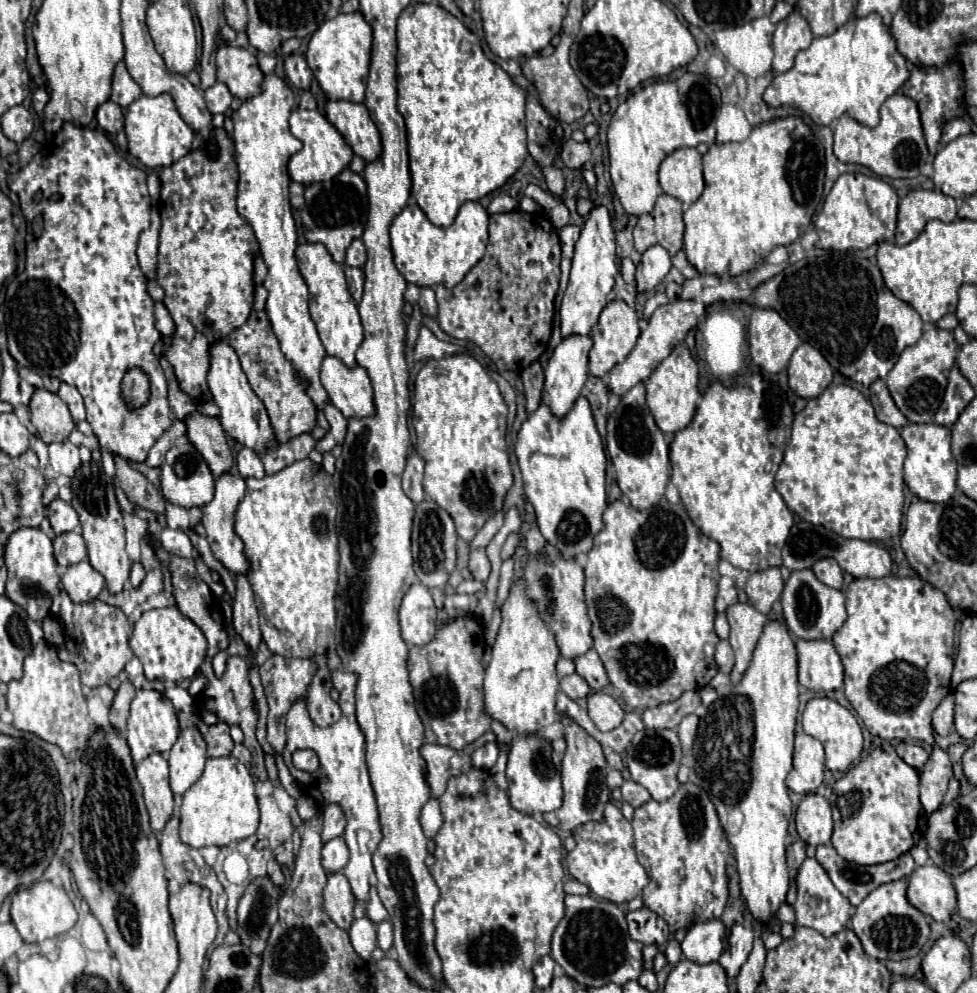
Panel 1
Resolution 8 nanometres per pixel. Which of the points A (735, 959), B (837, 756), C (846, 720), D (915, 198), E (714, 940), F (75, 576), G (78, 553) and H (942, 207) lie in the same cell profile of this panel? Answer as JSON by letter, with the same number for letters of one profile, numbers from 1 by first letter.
{"A":1,"B":2,"C":2,"D":3,"E":4,"F":5,"G":6,"H":3}

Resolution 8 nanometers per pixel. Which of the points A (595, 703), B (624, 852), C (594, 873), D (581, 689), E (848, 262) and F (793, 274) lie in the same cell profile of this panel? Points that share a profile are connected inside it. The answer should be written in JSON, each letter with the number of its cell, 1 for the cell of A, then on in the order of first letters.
{"A":1,"B":2,"C":2,"D":3,"E":4,"F":4}

